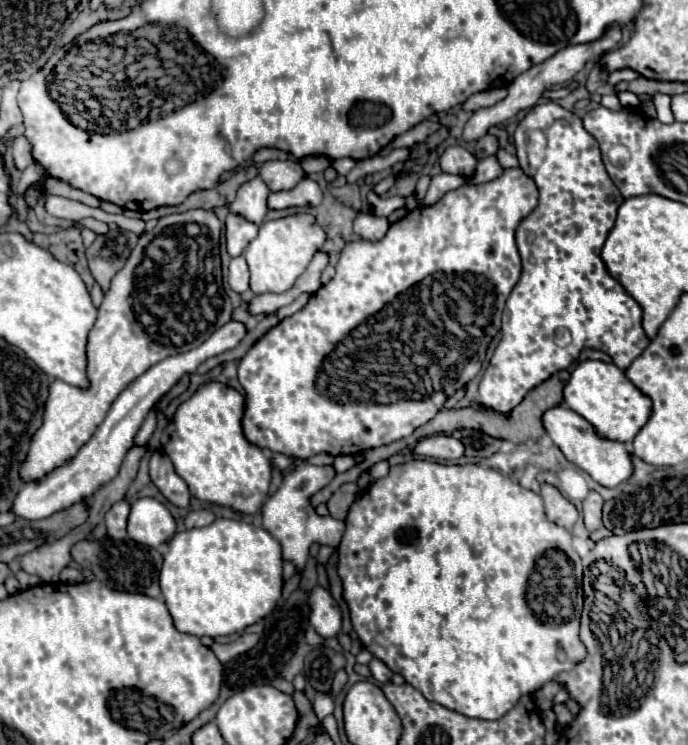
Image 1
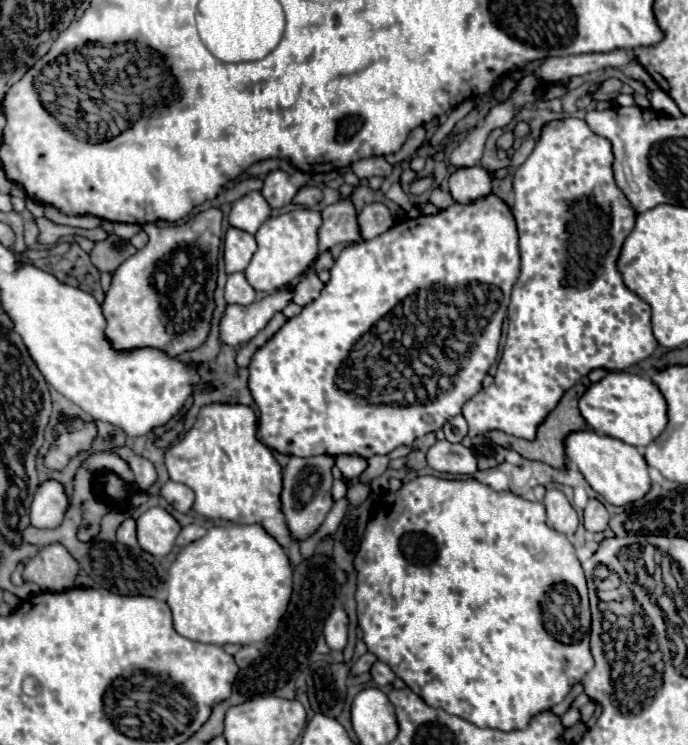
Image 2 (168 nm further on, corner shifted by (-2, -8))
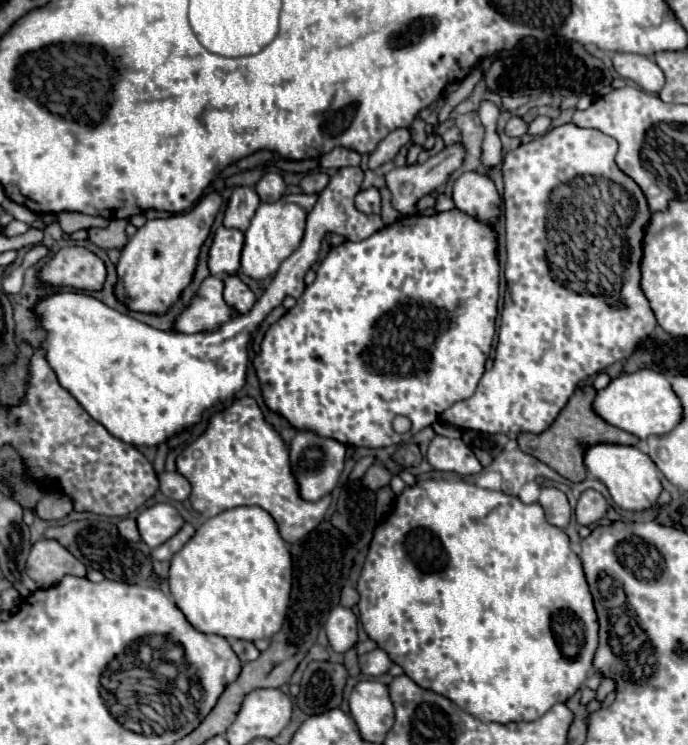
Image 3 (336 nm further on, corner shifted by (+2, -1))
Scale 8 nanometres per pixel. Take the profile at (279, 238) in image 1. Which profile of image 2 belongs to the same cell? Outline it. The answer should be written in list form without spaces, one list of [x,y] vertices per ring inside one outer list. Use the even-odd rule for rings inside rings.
[[[296,208],[286,214],[268,218],[260,230],[254,234],[258,242],[258,250],[252,256],[248,268],[244,270],[246,280],[250,286],[258,292],[276,292],[278,288],[292,284],[300,278],[300,274],[314,264],[314,258],[318,256],[318,240],[316,232],[322,224],[322,216],[318,210],[308,208]]]

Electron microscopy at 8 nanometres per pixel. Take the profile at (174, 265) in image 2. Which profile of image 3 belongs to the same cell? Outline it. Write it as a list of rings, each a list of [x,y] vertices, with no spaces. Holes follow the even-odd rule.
[[[208,193],[190,211],[166,219],[146,221],[146,225],[142,225],[136,235],[130,237],[116,263],[116,273],[122,281],[122,291],[130,311],[162,317],[180,299],[182,291],[192,283],[200,247],[210,235],[210,227],[220,205],[222,197],[218,193]]]

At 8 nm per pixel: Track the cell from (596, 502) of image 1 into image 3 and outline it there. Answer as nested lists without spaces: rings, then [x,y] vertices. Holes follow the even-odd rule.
[[[586,489],[576,505],[576,521],[580,525],[592,525],[600,521],[606,515],[606,511],[608,511],[606,499],[598,491]]]

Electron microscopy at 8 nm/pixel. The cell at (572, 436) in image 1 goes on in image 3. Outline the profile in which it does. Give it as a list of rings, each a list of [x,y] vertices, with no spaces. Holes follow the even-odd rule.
[[[596,443],[584,451],[586,471],[598,477],[610,491],[614,503],[628,511],[648,509],[660,495],[662,483],[658,479],[658,467],[654,461],[634,445],[616,445],[616,443]]]

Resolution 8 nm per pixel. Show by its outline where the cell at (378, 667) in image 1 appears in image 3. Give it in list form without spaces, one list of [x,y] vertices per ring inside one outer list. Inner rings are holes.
[[[374,649],[366,655],[360,655],[360,669],[364,675],[372,675],[372,677],[384,675],[384,673],[388,673],[390,665],[392,665],[392,661],[388,659],[388,655],[382,649]]]

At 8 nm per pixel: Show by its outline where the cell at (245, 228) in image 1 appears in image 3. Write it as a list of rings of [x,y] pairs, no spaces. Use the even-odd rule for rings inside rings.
[[[218,227],[210,247],[210,273],[214,277],[236,273],[240,269],[240,255],[244,247],[244,233],[238,229]]]

